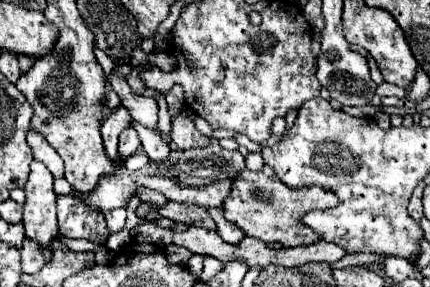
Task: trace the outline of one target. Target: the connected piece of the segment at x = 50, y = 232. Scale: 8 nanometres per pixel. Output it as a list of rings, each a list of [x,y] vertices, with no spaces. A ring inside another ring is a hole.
[[[32,160],[30,178],[24,186],[24,192],[26,192],[26,202],[24,202],[22,222],[26,228],[26,236],[38,240],[44,248],[44,258],[50,260],[48,244],[58,234],[56,194],[52,186],[52,174],[42,162]]]

